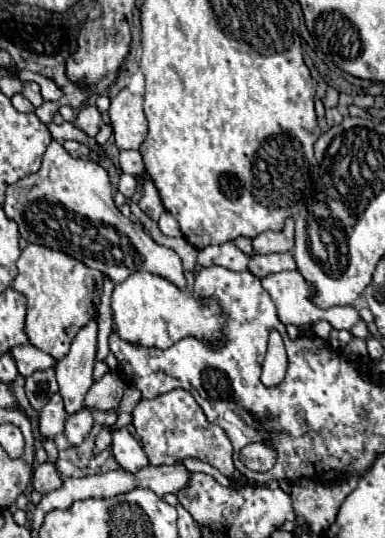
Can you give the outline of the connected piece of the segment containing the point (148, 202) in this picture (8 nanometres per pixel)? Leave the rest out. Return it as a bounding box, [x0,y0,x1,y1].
[138,181,164,221]

